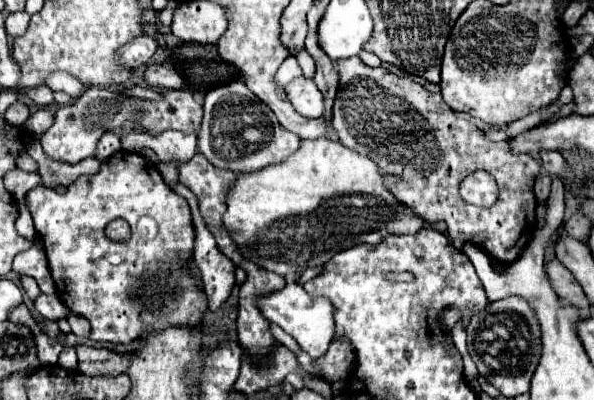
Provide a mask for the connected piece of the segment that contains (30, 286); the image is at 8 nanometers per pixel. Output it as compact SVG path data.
M20 276L20 282L22 282L22 288L26 290L28 298L30 298L30 300L34 300L34 298L38 296L38 292L40 292L38 282L36 282L32 276Z

